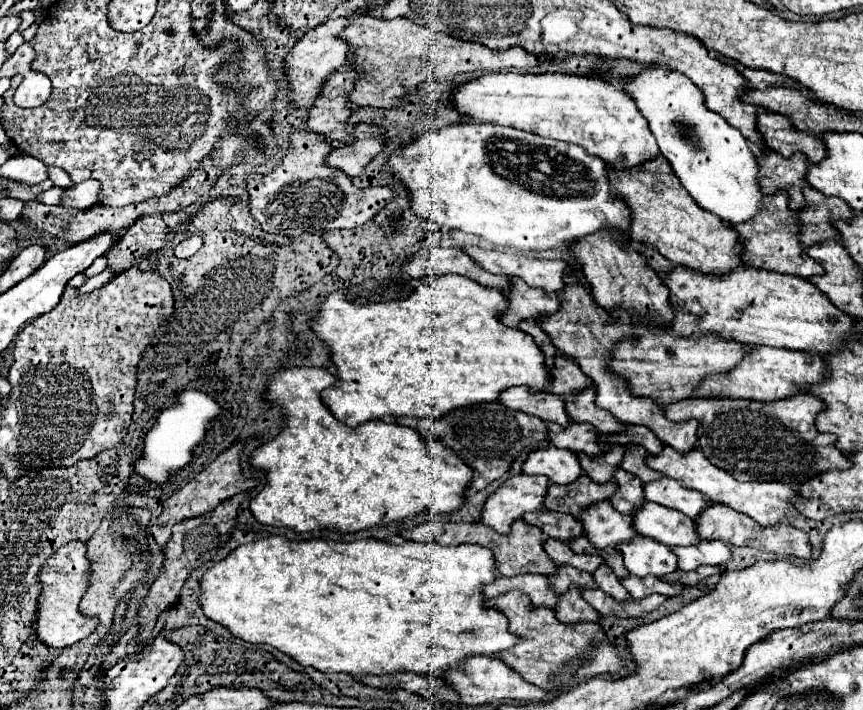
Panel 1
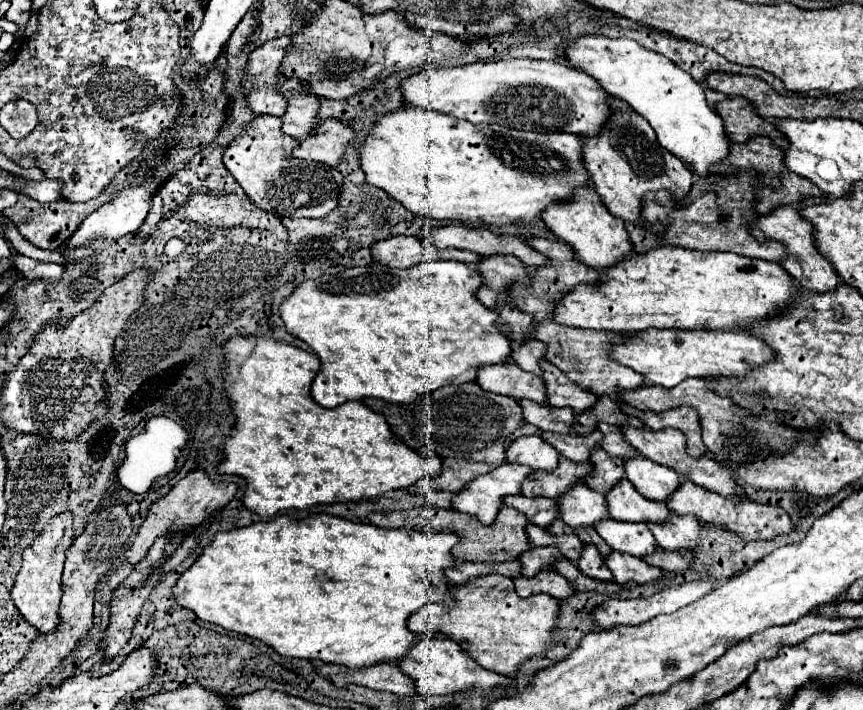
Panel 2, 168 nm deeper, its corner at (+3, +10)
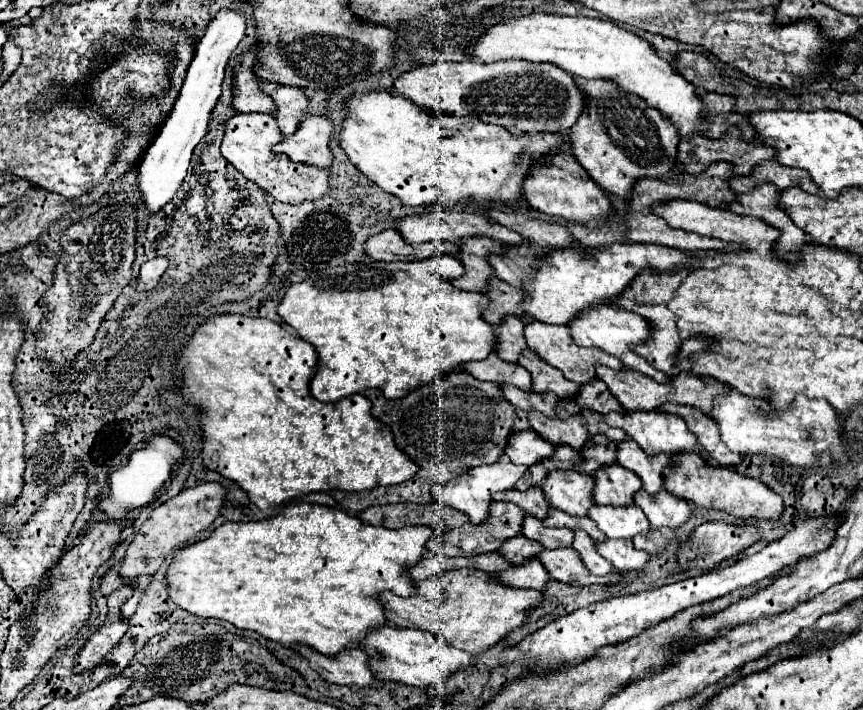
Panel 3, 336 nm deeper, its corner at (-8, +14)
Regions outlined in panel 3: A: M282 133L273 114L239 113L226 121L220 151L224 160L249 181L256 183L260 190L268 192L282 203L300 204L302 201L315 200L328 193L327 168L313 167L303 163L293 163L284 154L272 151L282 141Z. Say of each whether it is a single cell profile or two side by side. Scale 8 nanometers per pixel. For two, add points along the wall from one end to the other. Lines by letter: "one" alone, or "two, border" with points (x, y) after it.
A: one

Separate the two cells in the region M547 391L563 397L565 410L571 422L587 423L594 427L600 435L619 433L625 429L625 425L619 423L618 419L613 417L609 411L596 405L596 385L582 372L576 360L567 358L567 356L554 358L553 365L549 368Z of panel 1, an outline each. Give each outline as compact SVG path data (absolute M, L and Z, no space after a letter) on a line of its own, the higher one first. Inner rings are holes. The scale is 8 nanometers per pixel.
M567 356L554 358L553 365L549 368L547 391L564 398L580 393L581 390L590 387L590 384L593 384L593 381L582 372L576 360L567 358Z
M596 385L564 397L565 410L571 422L587 423L601 434L619 433L625 425L619 423L609 411L596 405Z

